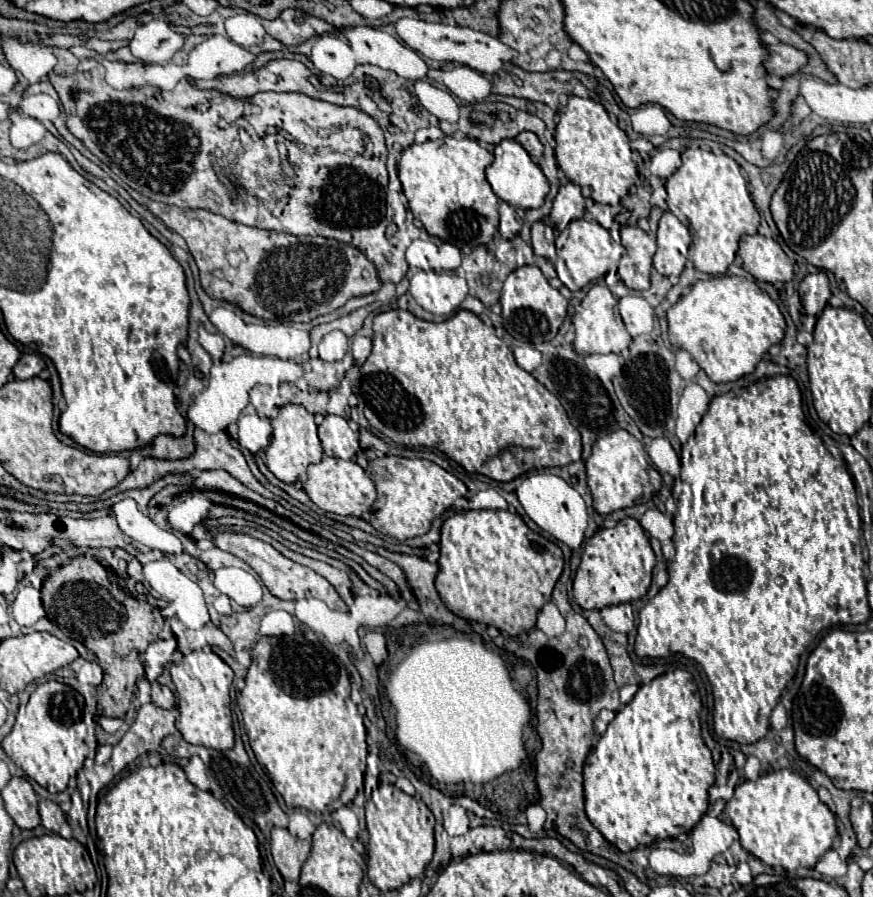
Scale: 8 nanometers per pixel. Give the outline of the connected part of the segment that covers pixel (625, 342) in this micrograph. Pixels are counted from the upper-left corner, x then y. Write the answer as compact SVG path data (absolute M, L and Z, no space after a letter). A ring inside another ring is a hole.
M593 285L589 289L585 299L581 301L579 311L573 315L573 327L575 327L573 347L583 357L593 353L621 353L631 343L631 335L627 333L617 309L617 299L605 285Z

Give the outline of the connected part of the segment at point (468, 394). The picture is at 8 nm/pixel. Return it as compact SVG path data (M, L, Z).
M391 309L385 313L375 315L373 319L373 351L367 357L367 361L361 367L361 411L365 413L371 427L381 431L385 437L395 441L397 445L407 447L435 447L449 455L453 461L457 461L467 473L481 473L485 477L491 477L495 481L513 481L519 475L533 471L533 469L545 469L545 467L557 467L557 465L569 465L573 461L581 459L581 437L579 431L571 425L561 401L547 391L531 373L521 369L513 357L513 351L493 333L491 327L487 327L475 313L471 311L459 311L451 319L441 323L427 323L423 319L417 319L409 311Z

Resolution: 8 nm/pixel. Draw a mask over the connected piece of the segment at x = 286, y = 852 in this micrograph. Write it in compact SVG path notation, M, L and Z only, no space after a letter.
M273 827L271 829L271 855L273 861L287 881L297 881L299 871L311 851L311 843L303 841L299 837L293 837L287 829L283 827Z

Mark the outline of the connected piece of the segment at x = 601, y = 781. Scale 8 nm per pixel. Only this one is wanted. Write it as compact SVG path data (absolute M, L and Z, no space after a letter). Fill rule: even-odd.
M675 669L641 685L635 697L617 711L605 735L601 735L585 761L587 817L601 835L621 851L631 851L639 845L651 845L669 837L675 839L693 829L709 807L707 789L715 783L715 765L701 737L701 697L691 679L689 671Z

